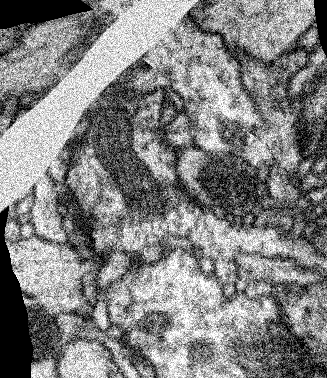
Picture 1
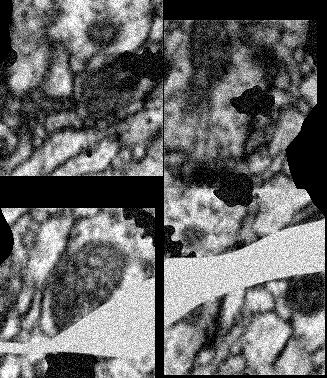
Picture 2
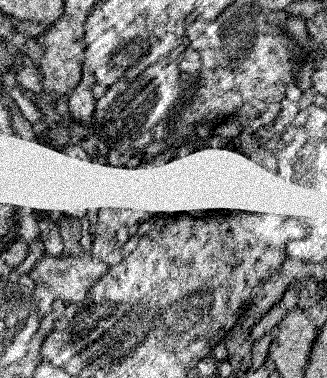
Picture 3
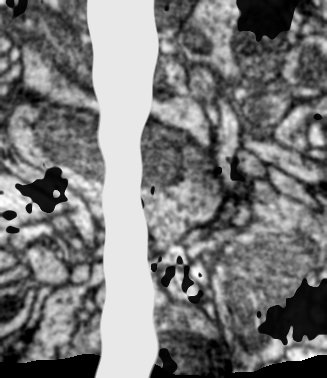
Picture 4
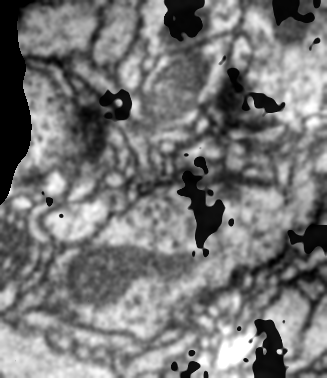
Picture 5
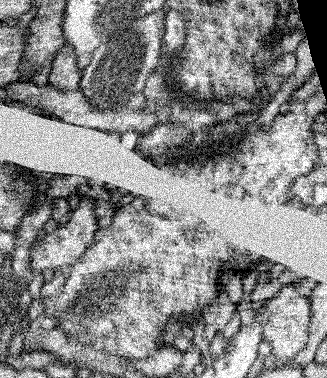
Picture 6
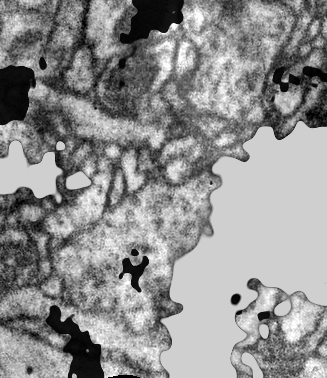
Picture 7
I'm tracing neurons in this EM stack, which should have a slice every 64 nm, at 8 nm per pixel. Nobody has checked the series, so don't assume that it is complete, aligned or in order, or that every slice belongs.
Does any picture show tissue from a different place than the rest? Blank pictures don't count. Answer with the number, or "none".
4

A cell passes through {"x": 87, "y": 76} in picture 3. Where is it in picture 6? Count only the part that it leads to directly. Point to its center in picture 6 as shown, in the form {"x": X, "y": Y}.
{"x": 64, "y": 75}

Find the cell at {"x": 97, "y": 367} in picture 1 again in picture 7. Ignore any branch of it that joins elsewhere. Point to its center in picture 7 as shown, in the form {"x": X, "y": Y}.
{"x": 300, "y": 305}

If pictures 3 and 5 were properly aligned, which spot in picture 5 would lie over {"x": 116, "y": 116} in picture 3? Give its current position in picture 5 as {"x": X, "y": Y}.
{"x": 159, "y": 91}

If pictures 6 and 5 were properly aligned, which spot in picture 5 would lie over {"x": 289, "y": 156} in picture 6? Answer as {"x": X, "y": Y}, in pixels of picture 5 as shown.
{"x": 299, "y": 208}

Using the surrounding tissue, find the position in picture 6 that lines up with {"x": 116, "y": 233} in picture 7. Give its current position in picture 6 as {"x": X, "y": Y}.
{"x": 109, "y": 251}

